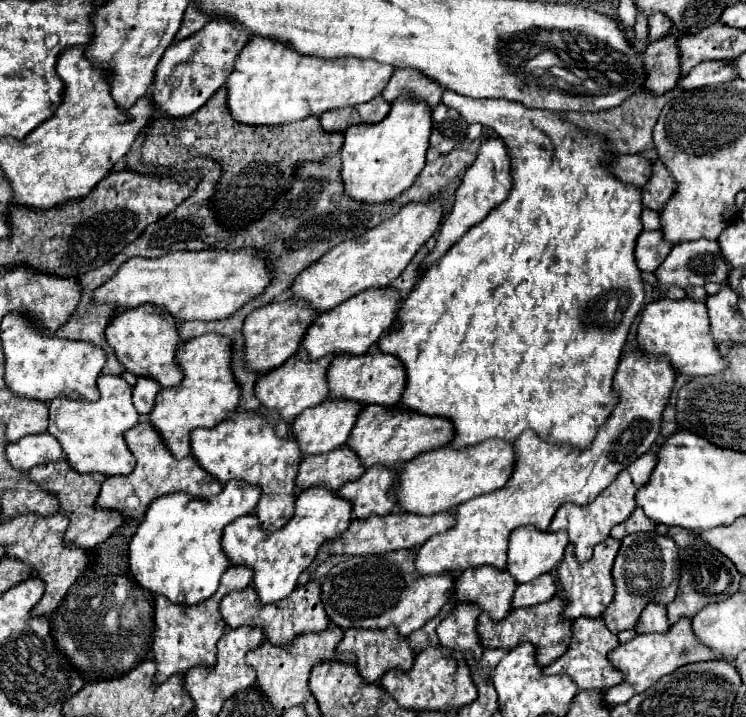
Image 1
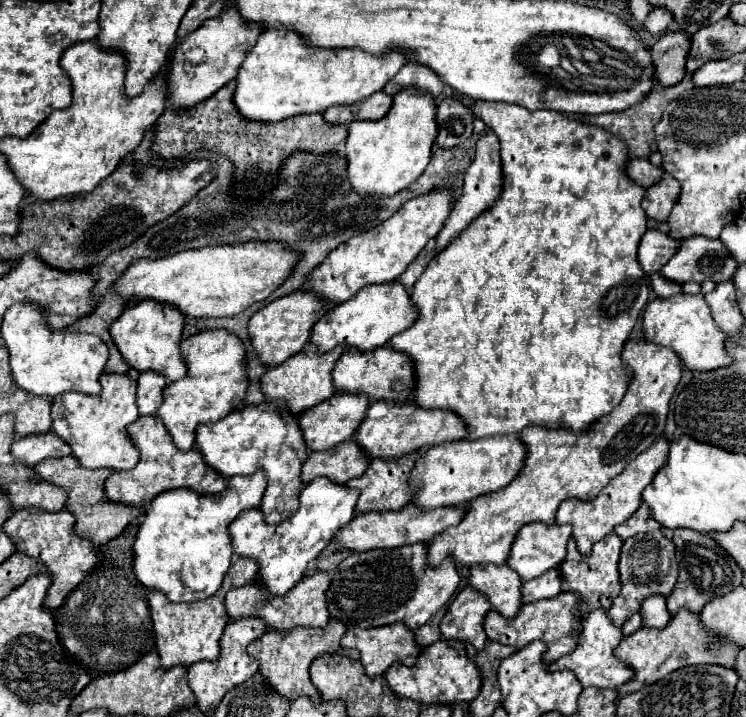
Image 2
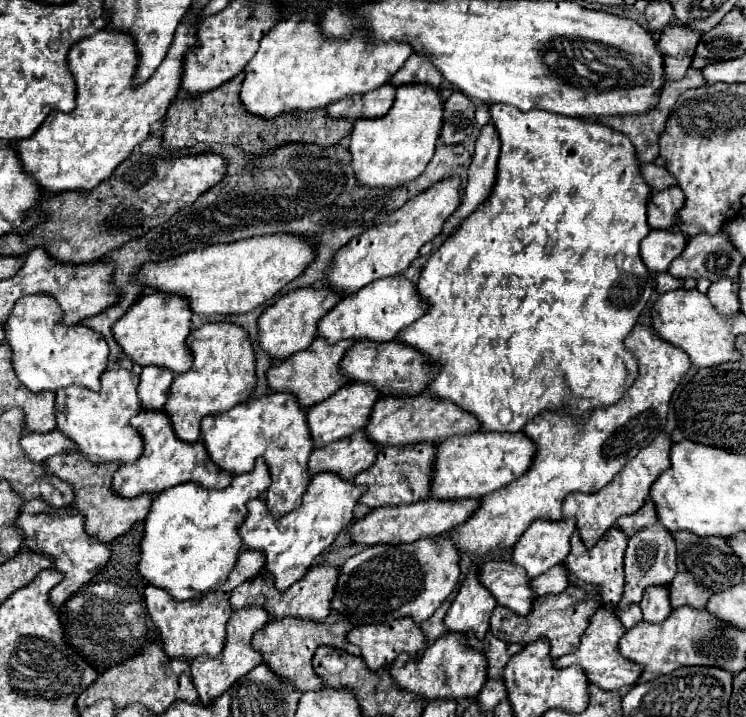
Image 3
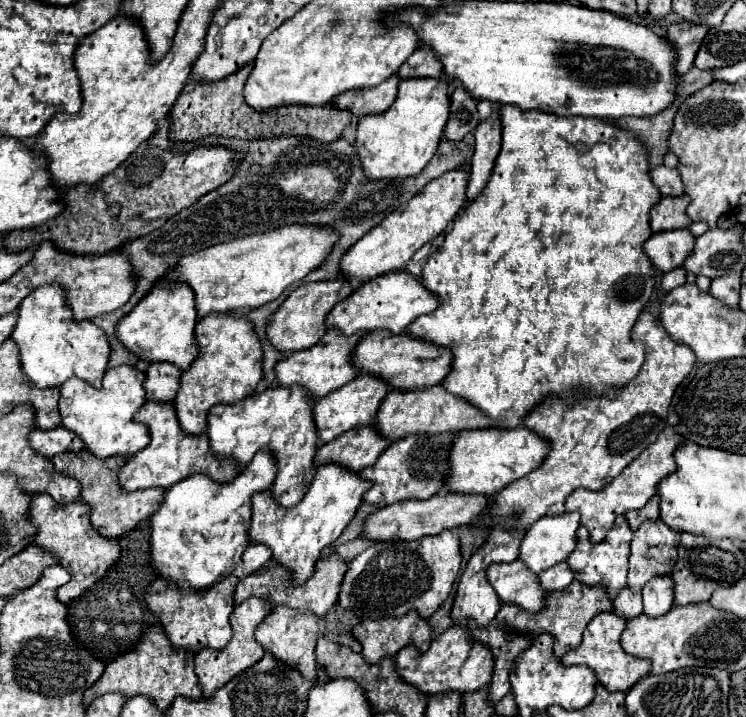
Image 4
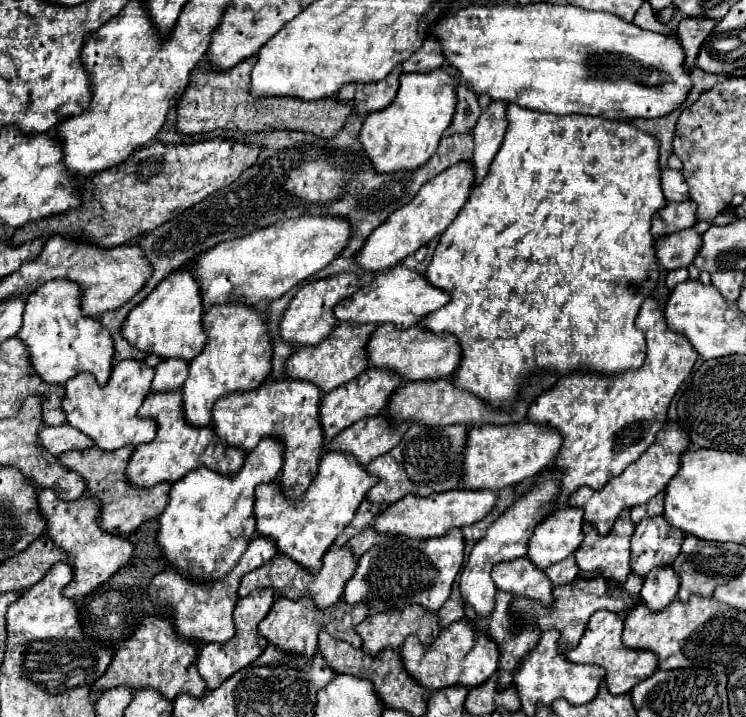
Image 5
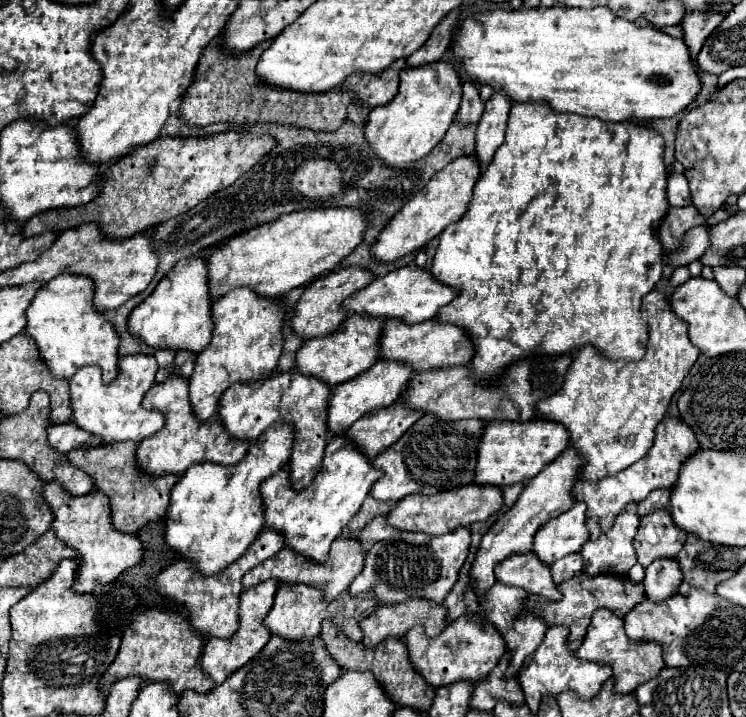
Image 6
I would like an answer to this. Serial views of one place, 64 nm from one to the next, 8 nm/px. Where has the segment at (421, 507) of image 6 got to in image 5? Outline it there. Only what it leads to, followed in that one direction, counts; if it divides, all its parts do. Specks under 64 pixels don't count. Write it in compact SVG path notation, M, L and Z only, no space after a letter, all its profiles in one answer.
M448 490L436 496L420 498L420 496L404 496L404 500L390 504L384 512L374 518L374 528L384 536L406 536L412 540L426 540L434 536L442 536L452 528L464 528L482 520L494 506L496 496L492 492L460 492Z

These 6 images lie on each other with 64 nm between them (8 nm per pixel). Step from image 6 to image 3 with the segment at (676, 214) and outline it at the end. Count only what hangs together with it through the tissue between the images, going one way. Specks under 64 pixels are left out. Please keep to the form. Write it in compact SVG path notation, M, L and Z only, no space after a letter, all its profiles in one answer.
M678 184L664 190L652 190L648 200L648 224L652 228L672 228L676 224L676 212L684 204L684 192Z

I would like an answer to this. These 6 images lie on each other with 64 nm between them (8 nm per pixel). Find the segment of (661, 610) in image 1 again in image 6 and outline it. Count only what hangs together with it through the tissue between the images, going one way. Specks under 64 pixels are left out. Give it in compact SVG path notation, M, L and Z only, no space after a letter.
M656 560L646 568L646 578L642 582L646 598L652 602L664 602L676 594L682 580L682 572L676 560Z

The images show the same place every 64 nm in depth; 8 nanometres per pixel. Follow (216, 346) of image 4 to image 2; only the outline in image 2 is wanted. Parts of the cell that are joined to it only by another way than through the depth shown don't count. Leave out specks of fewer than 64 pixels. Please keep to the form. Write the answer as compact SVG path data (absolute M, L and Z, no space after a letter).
M208 330L188 336L182 344L182 358L188 366L184 380L168 384L164 388L164 402L156 416L172 436L178 450L188 452L194 446L194 434L198 424L218 422L234 412L246 394L246 370L244 370L244 346L236 334L224 330Z

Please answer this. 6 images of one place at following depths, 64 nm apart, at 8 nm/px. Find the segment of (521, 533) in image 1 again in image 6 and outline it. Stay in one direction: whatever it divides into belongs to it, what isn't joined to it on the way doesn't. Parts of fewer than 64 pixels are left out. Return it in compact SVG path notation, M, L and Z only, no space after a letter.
M576 502L570 510L562 512L560 516L548 520L544 526L538 528L532 552L546 566L554 564L556 560L572 552L580 552L582 544L588 540L588 530L584 522L586 522L586 508L584 504Z

